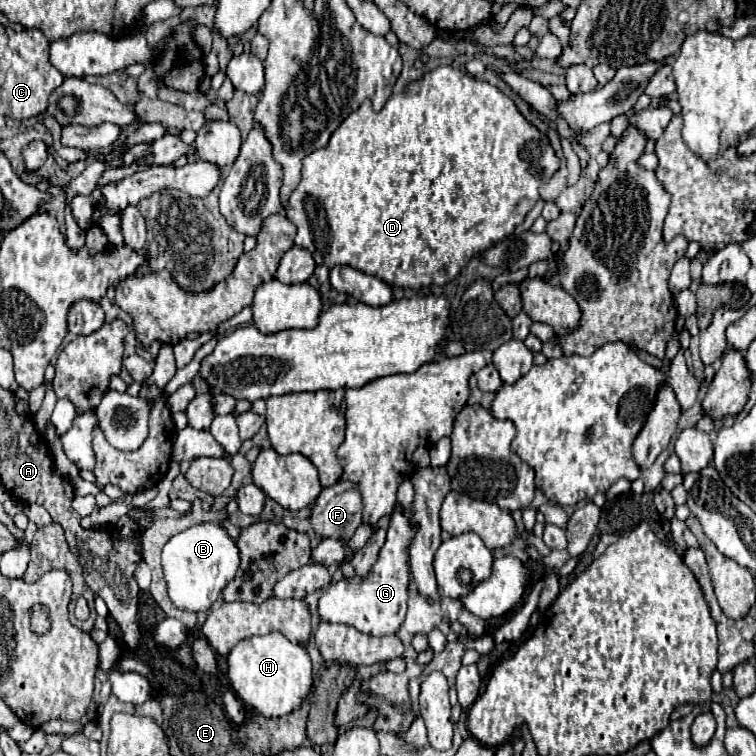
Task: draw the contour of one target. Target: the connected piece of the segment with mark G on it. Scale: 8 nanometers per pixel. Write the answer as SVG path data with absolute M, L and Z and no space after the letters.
M397 507L391 515L389 529L387 529L387 541L379 551L379 557L367 577L353 577L353 579L341 579L335 585L329 585L325 595L319 599L319 615L323 621L329 623L345 623L353 625L357 631L383 637L383 635L395 635L399 627L405 621L407 613L407 587L411 581L409 565L407 565L407 551L409 543L415 537L417 525L411 525L411 513L405 513L403 507Z

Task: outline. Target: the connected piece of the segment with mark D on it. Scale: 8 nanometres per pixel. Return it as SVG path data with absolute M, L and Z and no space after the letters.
M437 67L425 73L421 79L409 83L403 89L403 93L393 95L377 113L371 109L371 101L363 101L363 105L337 127L327 147L303 159L303 169L301 169L303 177L295 193L291 193L289 197L287 219L291 219L297 227L295 245L309 249L313 253L315 263L325 263L329 269L331 265L349 265L367 275L379 277L391 287L399 285L405 289L421 289L433 283L445 285L459 275L459 271L469 263L471 257L483 253L497 241L509 237L515 231L515 227L525 221L531 207L539 201L539 187L553 177L559 165L561 161L555 155L555 149L551 147L547 135L541 133L519 113L511 97L501 93L495 85L489 85L487 81L477 81L475 77L471 77L461 69Z

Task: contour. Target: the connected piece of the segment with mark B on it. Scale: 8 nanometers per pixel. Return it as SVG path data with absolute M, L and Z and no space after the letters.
M219 521L197 523L173 535L163 547L163 575L167 581L169 597L175 607L185 611L207 611L225 589L225 585L235 577L237 569L239 547Z

